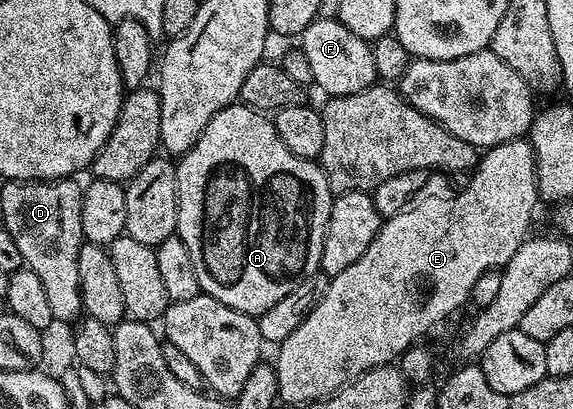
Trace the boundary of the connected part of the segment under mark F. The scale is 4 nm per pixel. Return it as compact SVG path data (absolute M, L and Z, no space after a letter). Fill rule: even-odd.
M321 16L313 21L300 35L299 48L310 61L314 85L318 85L330 97L353 95L369 90L378 79L370 43L355 36L353 32L348 32L334 17Z

